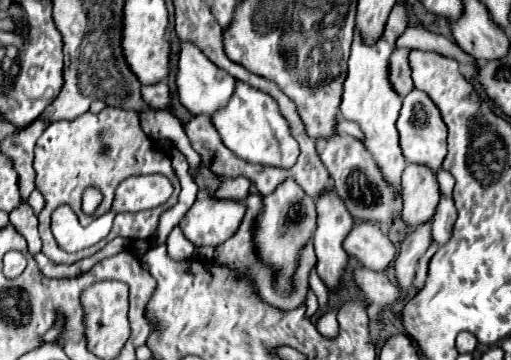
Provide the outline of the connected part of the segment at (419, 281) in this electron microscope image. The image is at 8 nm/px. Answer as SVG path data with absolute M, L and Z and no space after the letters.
M432 239L432 243L430 243L430 247L428 247L428 251L420 257L420 261L418 261L418 269L416 269L416 279L414 279L414 287L416 287L416 291L424 285L424 281L426 281L426 271L428 271L428 261L430 261L430 257L434 255L434 251L438 249L438 245L434 243L434 239Z

